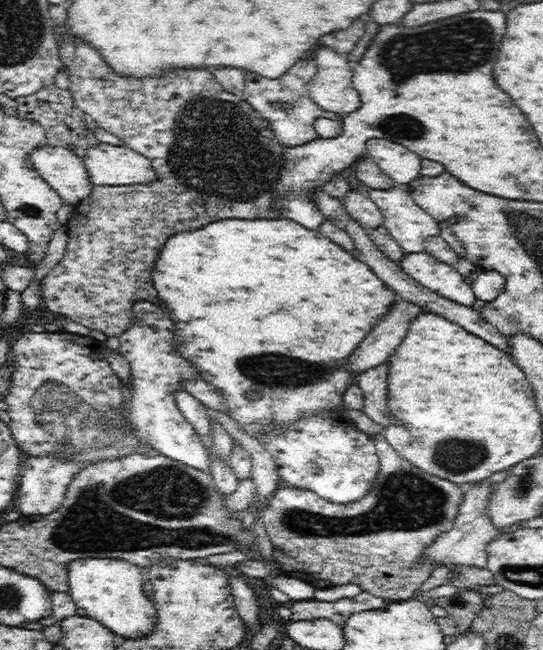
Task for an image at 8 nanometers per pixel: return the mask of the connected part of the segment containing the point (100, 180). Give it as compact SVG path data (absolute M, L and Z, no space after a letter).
M98 143L83 158L93 186L148 184L156 180L151 160L124 145Z

